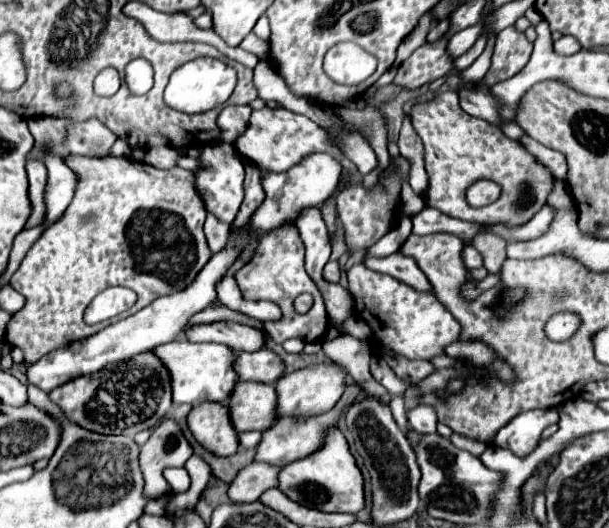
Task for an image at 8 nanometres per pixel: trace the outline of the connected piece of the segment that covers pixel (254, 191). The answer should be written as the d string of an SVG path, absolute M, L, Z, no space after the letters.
M243 159L245 163L245 199L241 203L241 209L237 213L237 219L233 225L249 225L249 219L253 217L253 213L259 209L259 205L265 201L265 191L263 191L263 185L261 185L261 179L259 179L259 169L249 161L249 159Z

